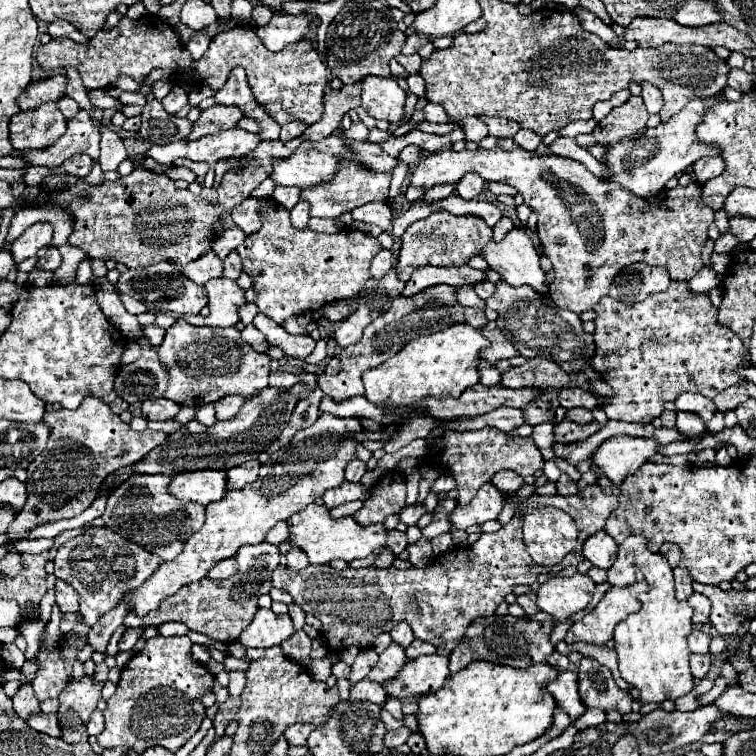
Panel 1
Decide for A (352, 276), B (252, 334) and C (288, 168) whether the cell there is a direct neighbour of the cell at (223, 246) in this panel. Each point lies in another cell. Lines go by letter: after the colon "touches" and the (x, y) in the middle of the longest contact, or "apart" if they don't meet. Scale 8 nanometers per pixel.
A: touches (242, 242)
B: apart
C: apart

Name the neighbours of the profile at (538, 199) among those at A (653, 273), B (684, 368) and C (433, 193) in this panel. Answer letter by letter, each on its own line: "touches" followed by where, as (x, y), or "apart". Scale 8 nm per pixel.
A: touches (644, 263)
B: touches (599, 301)
C: touches (440, 183)

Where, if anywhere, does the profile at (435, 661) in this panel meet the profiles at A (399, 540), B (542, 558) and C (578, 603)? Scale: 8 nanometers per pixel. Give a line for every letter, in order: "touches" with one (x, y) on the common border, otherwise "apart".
A: apart
B: apart
C: apart

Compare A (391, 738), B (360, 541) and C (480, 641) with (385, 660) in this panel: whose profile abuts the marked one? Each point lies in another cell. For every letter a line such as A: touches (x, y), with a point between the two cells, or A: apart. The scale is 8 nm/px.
A: apart
B: apart
C: apart

